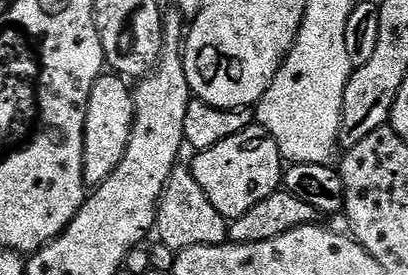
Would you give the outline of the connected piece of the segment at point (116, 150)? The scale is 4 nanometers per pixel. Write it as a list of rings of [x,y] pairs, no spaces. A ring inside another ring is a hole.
[[[105,72],[93,84],[85,116],[85,148],[83,149],[83,180],[94,188],[115,171],[131,139],[135,119],[132,87],[120,75]]]

